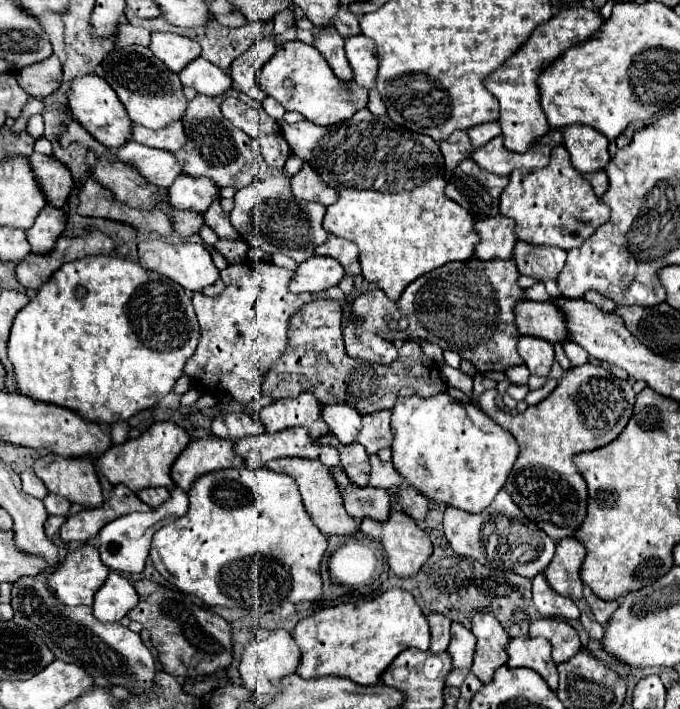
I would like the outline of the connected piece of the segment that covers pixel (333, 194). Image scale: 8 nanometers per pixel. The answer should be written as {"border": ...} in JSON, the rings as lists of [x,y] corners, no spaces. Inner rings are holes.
{"border":[[[306,161],[302,169],[290,179],[294,197],[302,201],[318,201],[322,205],[332,205],[338,197],[338,191],[322,181],[320,173]]]}

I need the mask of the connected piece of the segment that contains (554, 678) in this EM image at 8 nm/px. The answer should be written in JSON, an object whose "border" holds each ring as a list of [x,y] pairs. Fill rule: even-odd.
{"border":[[[530,637],[510,639],[508,665],[510,667],[530,667],[546,679],[550,689],[558,687],[558,671],[552,659],[552,645],[544,639],[530,639]]]}

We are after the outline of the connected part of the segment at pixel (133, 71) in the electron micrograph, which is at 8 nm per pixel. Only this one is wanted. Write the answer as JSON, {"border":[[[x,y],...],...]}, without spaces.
{"border":[[[114,47],[114,51],[102,61],[102,69],[104,79],[114,87],[136,125],[144,125],[148,129],[164,129],[166,125],[184,117],[188,99],[182,93],[178,75],[162,65],[162,61],[158,61],[148,47]]]}

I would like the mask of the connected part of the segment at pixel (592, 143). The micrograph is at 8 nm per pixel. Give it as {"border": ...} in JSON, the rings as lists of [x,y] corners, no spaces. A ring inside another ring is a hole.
{"border":[[[570,125],[562,129],[562,137],[564,147],[572,157],[572,165],[580,173],[594,173],[608,165],[608,139],[602,137],[602,133],[598,133],[596,129],[584,125]]]}

